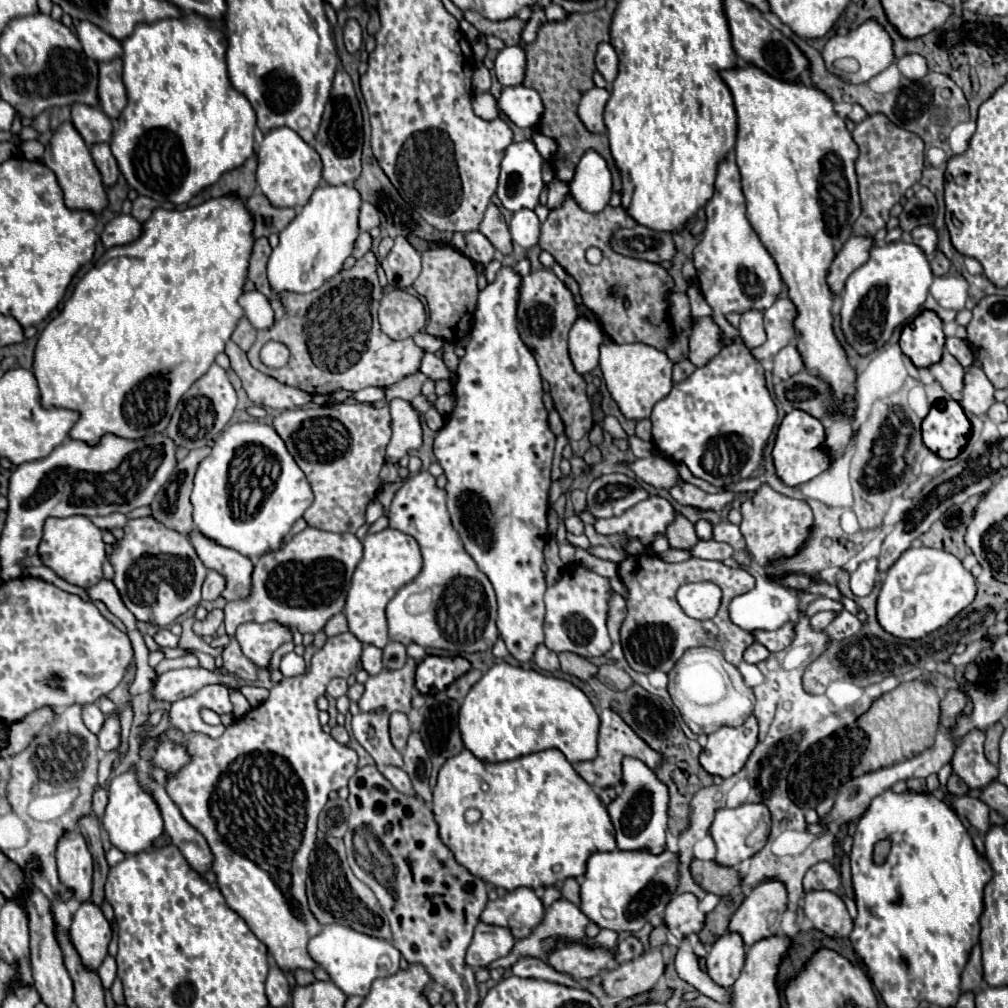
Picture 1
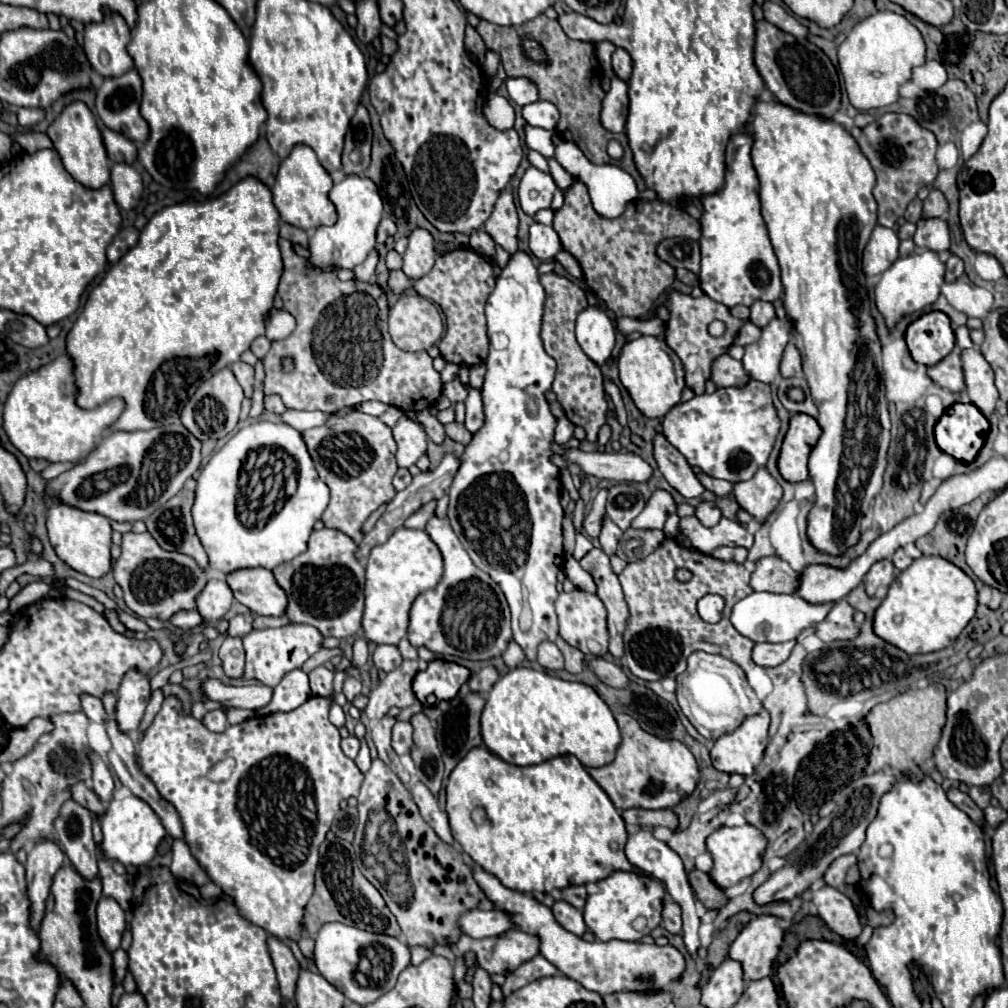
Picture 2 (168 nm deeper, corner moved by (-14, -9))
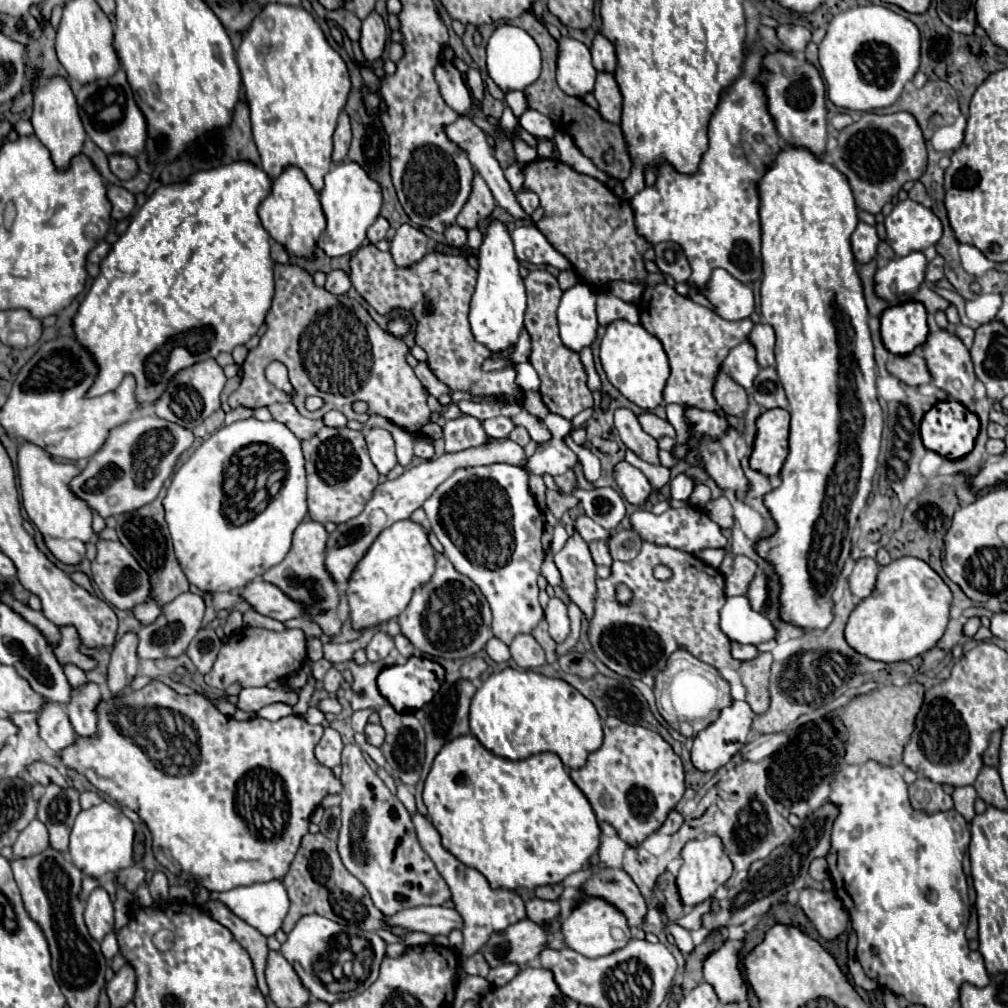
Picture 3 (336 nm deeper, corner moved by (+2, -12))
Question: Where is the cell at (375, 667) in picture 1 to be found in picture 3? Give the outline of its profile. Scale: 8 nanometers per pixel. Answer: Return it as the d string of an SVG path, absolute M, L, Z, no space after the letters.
M382 631L372 637L372 641L366 647L366 653L368 653L370 661L380 661L380 659L388 657L392 649L394 649L394 639Z

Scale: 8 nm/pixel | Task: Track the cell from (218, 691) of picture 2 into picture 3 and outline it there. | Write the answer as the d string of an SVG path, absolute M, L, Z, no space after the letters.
M246 687L238 695L238 709L248 713L258 713L262 707L272 703L284 703L284 705L296 705L298 693L292 689L268 689L268 687Z

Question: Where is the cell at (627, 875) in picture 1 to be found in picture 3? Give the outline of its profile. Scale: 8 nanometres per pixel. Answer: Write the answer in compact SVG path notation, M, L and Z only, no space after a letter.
M586 897L566 919L562 919L562 935L568 949L584 957L602 957L624 947L630 939L630 929L626 917L618 909L596 897Z

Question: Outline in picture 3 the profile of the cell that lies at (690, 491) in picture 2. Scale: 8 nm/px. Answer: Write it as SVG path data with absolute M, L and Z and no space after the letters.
M630 409L614 411L614 427L628 449L632 449L642 461L658 465L658 443L638 423L638 417Z

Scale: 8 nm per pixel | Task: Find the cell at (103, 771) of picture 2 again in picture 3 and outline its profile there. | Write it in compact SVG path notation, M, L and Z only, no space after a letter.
M44 701L38 711L38 735L56 751L64 749L64 745L72 745L74 729L68 721L64 705L54 701Z

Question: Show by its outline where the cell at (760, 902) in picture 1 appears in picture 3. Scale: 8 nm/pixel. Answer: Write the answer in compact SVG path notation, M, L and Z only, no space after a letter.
M728 941L704 961L704 981L710 983L722 1003L746 1003L748 987L738 969L742 941Z

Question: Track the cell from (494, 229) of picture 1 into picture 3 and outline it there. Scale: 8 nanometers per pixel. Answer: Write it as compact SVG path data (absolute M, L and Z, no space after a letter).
M474 173L472 193L470 193L466 205L462 207L462 211L458 213L456 223L464 229L478 227L478 223L482 219L488 219L492 215L494 207L496 207L496 201L492 201L492 191L484 183L484 179L478 173Z

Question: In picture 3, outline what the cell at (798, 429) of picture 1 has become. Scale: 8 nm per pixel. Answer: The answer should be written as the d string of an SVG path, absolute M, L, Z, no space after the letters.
M768 409L756 419L754 451L750 467L764 475L778 475L788 455L790 413L786 409Z

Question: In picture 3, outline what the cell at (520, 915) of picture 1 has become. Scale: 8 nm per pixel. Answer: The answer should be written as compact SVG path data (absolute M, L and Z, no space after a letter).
M410 907L394 915L382 915L386 927L402 927L408 931L424 931L428 935L448 935L452 929L462 929L460 915L446 907Z

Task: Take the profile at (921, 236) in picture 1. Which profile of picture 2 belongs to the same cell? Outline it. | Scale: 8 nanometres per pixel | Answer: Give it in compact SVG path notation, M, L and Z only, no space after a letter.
M930 218L930 220L920 220L918 230L914 234L916 246L928 248L932 252L944 252L950 246L950 234L948 234L948 224L942 218Z

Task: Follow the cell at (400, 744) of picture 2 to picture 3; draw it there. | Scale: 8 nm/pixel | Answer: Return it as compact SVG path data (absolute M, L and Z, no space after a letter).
M366 723L364 727L364 735L368 739L368 743L372 743L374 747L380 747L384 743L384 729L380 725L374 723Z

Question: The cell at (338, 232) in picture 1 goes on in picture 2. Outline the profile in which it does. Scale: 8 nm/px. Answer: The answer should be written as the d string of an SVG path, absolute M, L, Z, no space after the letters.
M346 176L330 190L330 200L336 206L338 222L334 226L318 226L308 240L308 266L322 268L322 272L334 272L342 268L356 268L366 260L376 246L376 226L382 218L382 198L376 184L364 176Z

